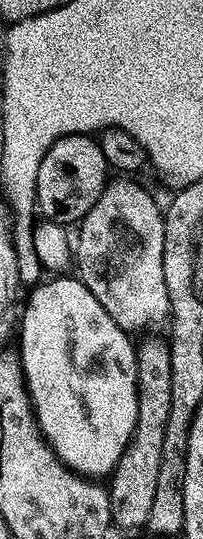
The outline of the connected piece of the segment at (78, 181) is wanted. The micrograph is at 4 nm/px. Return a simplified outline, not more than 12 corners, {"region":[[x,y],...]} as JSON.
{"region":[[92,136],[60,137],[43,155],[40,216],[66,227],[107,184]]}

